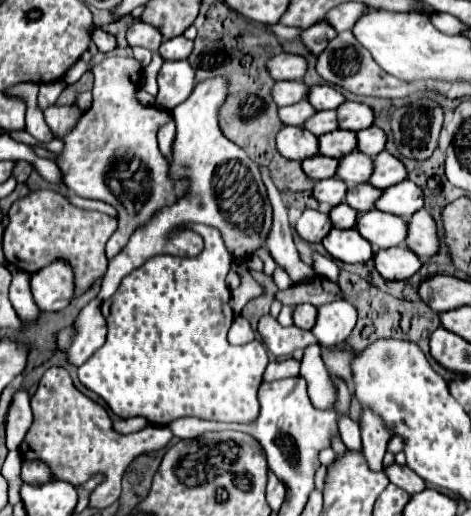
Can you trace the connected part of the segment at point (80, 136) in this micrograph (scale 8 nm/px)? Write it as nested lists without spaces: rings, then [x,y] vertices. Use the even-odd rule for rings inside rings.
[[[109,57],[103,59],[97,66],[90,66],[79,59],[75,65],[71,66],[65,73],[63,80],[68,84],[76,83],[88,70],[95,75],[95,85],[97,89],[93,91],[93,105],[85,111],[81,117],[79,125],[63,139],[65,149],[59,155],[57,165],[63,171],[63,183],[73,189],[75,195],[85,197],[85,199],[99,199],[103,203],[109,203],[111,207],[117,209],[117,221],[119,227],[107,241],[107,257],[113,259],[117,253],[123,251],[135,229],[143,227],[151,217],[155,217],[163,207],[169,207],[179,201],[179,197],[187,195],[187,179],[173,179],[169,175],[169,161],[161,155],[157,147],[157,131],[173,121],[171,111],[159,109],[155,105],[141,105],[137,99],[139,83],[141,83],[141,71],[143,65],[135,59],[123,59],[123,57]]]

